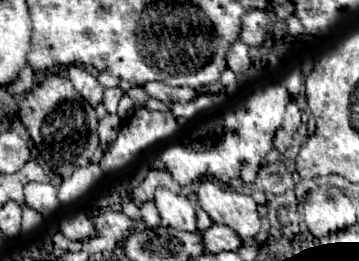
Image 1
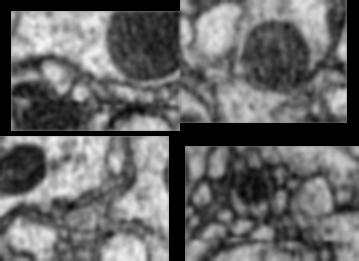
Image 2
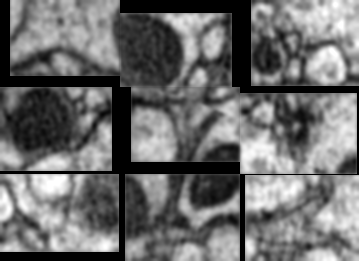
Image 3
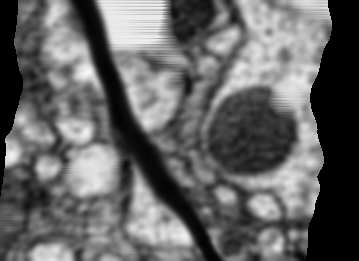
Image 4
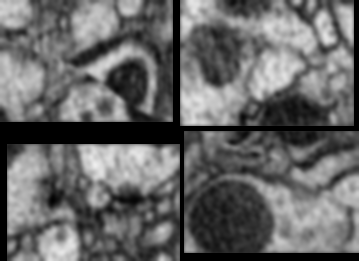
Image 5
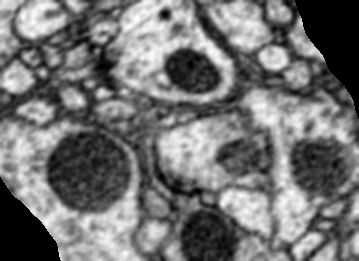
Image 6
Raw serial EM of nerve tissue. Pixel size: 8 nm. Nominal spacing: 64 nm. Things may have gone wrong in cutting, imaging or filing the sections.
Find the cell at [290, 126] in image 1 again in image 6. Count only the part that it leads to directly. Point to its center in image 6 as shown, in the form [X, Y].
[107, 3]

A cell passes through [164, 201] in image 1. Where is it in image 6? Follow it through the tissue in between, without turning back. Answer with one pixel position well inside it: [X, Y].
[272, 58]

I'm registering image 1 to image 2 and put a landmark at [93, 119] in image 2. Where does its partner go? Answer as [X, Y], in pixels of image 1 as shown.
[104, 122]

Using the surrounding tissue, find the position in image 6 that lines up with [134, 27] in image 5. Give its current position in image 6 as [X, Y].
[252, 70]

